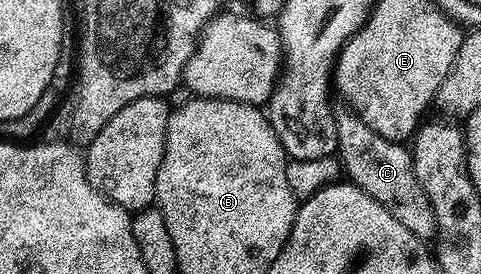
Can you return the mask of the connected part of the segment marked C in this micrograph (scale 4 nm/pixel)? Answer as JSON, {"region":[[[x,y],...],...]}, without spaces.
{"region":[[[337,104],[334,112],[338,160],[347,180],[366,191],[366,195],[378,199],[378,203],[390,210],[394,219],[398,219],[398,223],[410,227],[414,235],[418,235],[423,241],[431,242],[437,236],[434,207],[426,191],[422,191],[422,183],[418,183],[414,175],[411,152],[401,142],[378,135],[378,131],[367,125],[356,114],[355,109],[347,104]]]}

